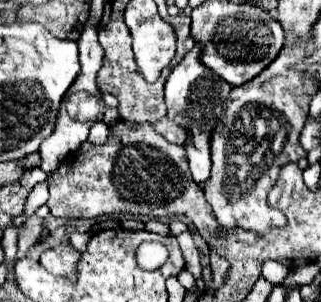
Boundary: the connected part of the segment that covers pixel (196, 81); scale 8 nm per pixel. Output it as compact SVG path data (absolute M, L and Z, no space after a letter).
M195 45L181 59L181 63L173 67L173 71L165 83L165 103L169 109L167 117L171 121L175 121L177 125L185 127L189 133L189 137L185 141L189 169L191 169L193 181L201 185L209 179L209 169L211 169L209 129L213 129L213 125L217 123L217 117L221 117L221 105L225 105L225 97L229 95L231 85L227 81L223 81L215 71L205 69L205 65L201 63L199 57L201 57L201 45Z

